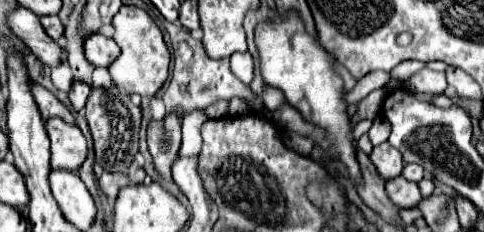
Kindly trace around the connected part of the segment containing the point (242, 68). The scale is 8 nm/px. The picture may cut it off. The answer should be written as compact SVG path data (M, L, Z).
M235 53L231 55L231 71L243 81L243 83L251 83L253 79L253 59L251 53Z

